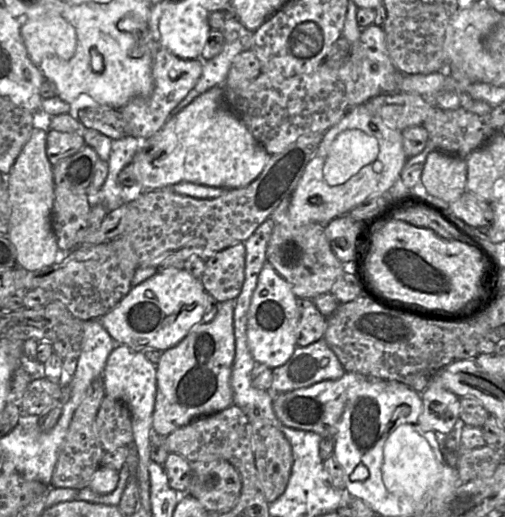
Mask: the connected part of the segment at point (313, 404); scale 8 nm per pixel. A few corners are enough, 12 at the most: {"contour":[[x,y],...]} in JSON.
{"contour":[[368,377],[275,394],[287,427],[334,436],[348,390]]}

